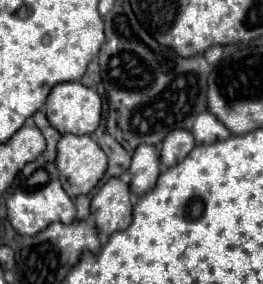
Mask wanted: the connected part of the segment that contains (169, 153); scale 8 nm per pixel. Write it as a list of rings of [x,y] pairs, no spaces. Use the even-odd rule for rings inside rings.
[[[170,131],[164,137],[162,149],[160,149],[160,161],[164,167],[172,167],[176,163],[180,163],[188,151],[192,151],[194,147],[194,137],[190,131]]]

